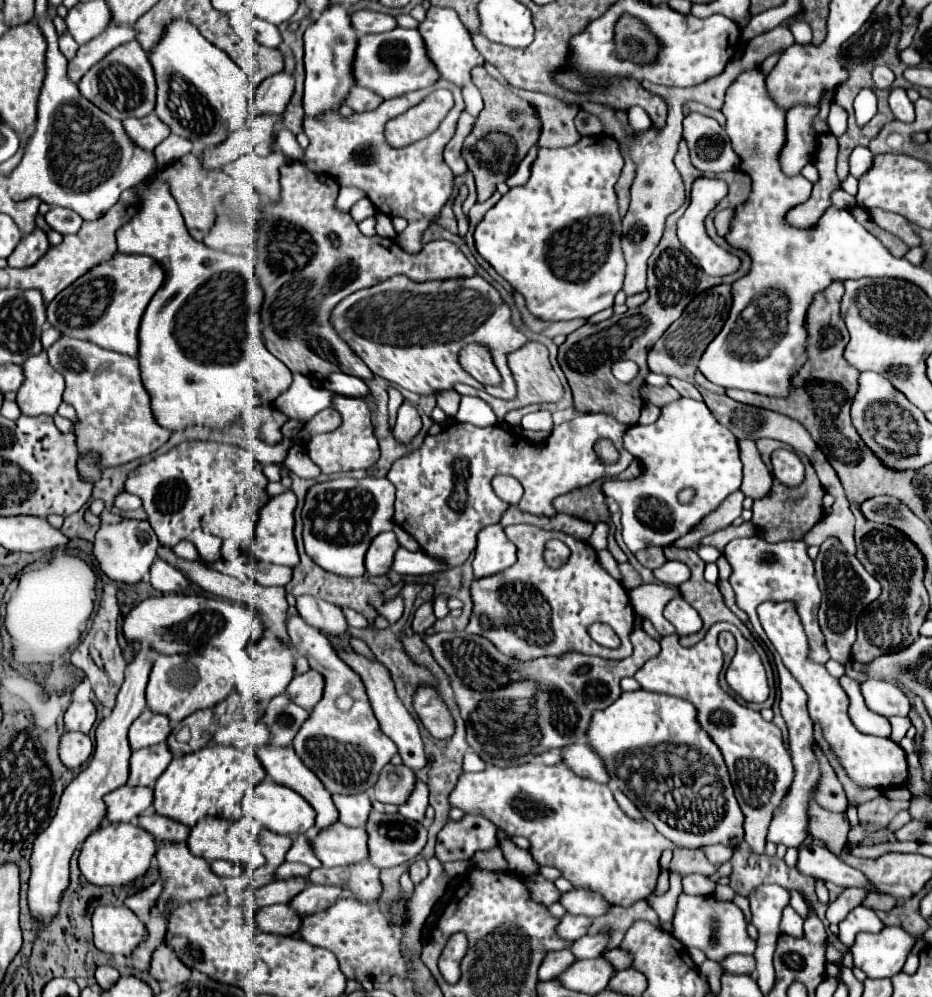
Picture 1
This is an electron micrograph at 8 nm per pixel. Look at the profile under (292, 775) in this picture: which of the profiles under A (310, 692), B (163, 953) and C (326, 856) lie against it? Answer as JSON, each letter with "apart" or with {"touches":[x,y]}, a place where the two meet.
{"A":"apart","B":"apart","C":{"touches":[325,828]}}

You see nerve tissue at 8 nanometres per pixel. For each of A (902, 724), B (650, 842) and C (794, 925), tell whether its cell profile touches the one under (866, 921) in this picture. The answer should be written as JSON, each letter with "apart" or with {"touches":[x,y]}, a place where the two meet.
{"A":"apart","B":"apart","C":"apart"}

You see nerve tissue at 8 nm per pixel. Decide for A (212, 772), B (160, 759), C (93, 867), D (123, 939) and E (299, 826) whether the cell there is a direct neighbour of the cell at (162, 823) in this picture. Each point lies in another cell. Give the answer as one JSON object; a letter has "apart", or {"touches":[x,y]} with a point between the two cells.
{"A":{"touches":[172,819]},"B":"apart","C":{"touches":[146,831]},"D":"apart","E":"apart"}

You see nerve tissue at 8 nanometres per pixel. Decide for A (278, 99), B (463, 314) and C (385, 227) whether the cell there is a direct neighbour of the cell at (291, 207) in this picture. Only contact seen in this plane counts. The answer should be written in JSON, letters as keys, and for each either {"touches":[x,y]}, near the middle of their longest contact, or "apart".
{"A":"apart","B":{"touches":[372,286]},"C":{"touches":[385,237]}}

